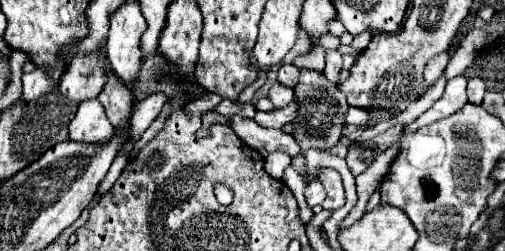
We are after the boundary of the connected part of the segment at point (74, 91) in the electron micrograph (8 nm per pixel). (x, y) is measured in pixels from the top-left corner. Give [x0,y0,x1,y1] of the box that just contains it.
[59,54,109,102]

